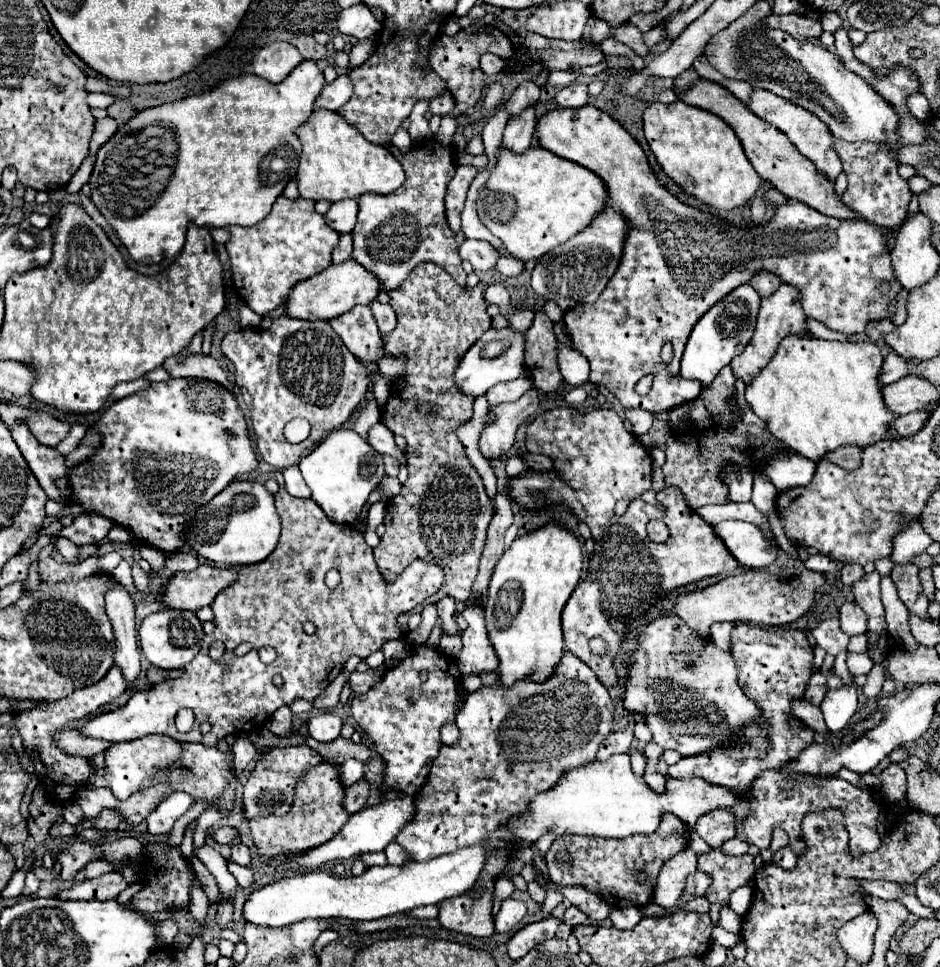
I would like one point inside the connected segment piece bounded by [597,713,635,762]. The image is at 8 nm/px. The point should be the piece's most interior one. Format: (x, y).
(617, 742)

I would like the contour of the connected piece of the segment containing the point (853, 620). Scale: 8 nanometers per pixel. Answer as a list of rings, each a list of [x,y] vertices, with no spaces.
[[[843,602],[839,612],[841,612],[841,628],[849,636],[867,632],[867,616],[855,602]]]

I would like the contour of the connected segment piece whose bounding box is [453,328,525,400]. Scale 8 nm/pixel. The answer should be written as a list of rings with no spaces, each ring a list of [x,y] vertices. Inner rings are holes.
[[[503,328],[503,330],[499,330],[499,332],[487,330],[487,332],[467,350],[467,354],[461,358],[459,366],[455,368],[453,380],[455,380],[455,386],[457,386],[463,394],[467,394],[467,396],[471,396],[473,400],[477,400],[479,396],[487,394],[487,390],[493,388],[495,384],[499,384],[499,382],[511,382],[511,380],[519,378],[519,376],[523,374],[523,370],[525,370],[525,366],[523,366],[523,336],[521,336],[521,334],[513,334],[509,328]],[[495,340],[505,342],[503,354],[497,356],[497,358],[483,358],[483,356],[481,356],[481,350],[485,348],[485,344],[495,342]]]

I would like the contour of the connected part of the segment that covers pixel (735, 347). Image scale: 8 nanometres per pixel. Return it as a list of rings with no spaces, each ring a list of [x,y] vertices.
[[[741,284],[735,290],[731,290],[727,296],[723,296],[723,300],[713,304],[699,318],[699,322],[689,334],[683,360],[681,360],[681,376],[699,380],[703,386],[711,384],[713,378],[719,374],[719,370],[727,366],[737,354],[741,354],[745,344],[751,340],[755,318],[759,312],[759,302],[761,296],[749,284]]]

